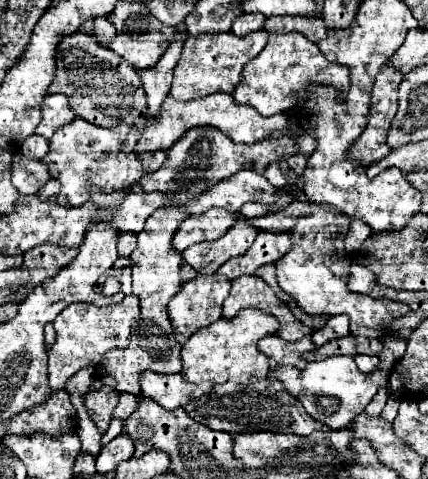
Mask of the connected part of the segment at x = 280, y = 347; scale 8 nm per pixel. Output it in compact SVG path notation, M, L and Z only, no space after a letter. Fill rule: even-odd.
M270 335L270 337L264 337L258 343L258 349L262 353L266 353L268 357L272 357L278 365L292 365L296 369L304 369L306 367L306 359L302 359L302 355L306 351L316 349L316 345L312 343L310 337L304 337L300 341L290 343L290 341L280 339L278 335Z

